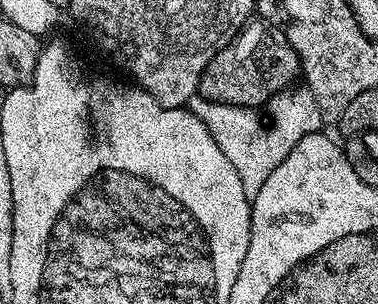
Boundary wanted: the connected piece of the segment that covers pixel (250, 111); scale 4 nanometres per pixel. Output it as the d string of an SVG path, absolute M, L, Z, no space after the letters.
M305 85L282 91L262 107L238 107L196 97L187 102L186 108L213 133L213 141L221 145L221 153L225 153L233 169L237 169L237 177L241 177L241 185L245 185L245 197L250 200L261 193L261 185L265 185L269 173L293 153L293 145L297 145L301 137L309 137L309 133L320 130L325 122L323 110Z

